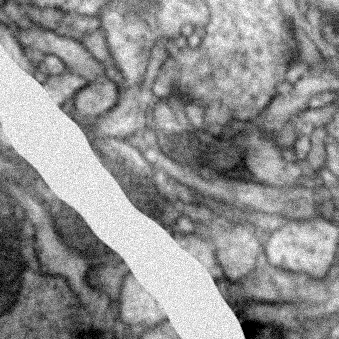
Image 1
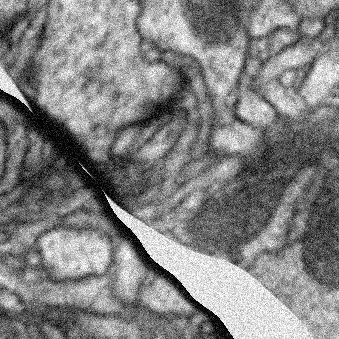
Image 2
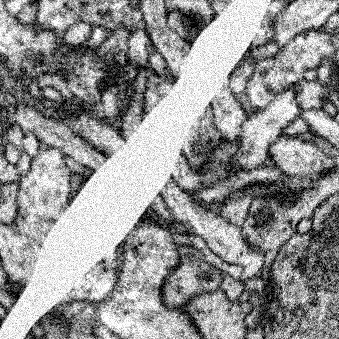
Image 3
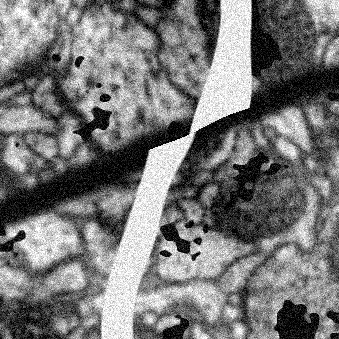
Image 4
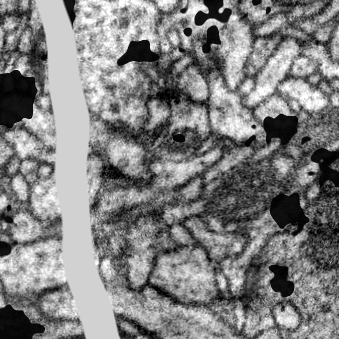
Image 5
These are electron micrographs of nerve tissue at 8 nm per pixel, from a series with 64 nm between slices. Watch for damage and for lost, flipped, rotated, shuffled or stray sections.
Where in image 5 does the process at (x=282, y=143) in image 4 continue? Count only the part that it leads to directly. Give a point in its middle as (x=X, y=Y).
(x=236, y=157)

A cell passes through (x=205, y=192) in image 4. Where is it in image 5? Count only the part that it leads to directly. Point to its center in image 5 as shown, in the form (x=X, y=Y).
(x=219, y=245)

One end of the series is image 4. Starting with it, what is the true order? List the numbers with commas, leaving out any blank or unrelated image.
4, 2, 1, 5, 3

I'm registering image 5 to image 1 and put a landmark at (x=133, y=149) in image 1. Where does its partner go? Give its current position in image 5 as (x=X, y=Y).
(x=232, y=151)

